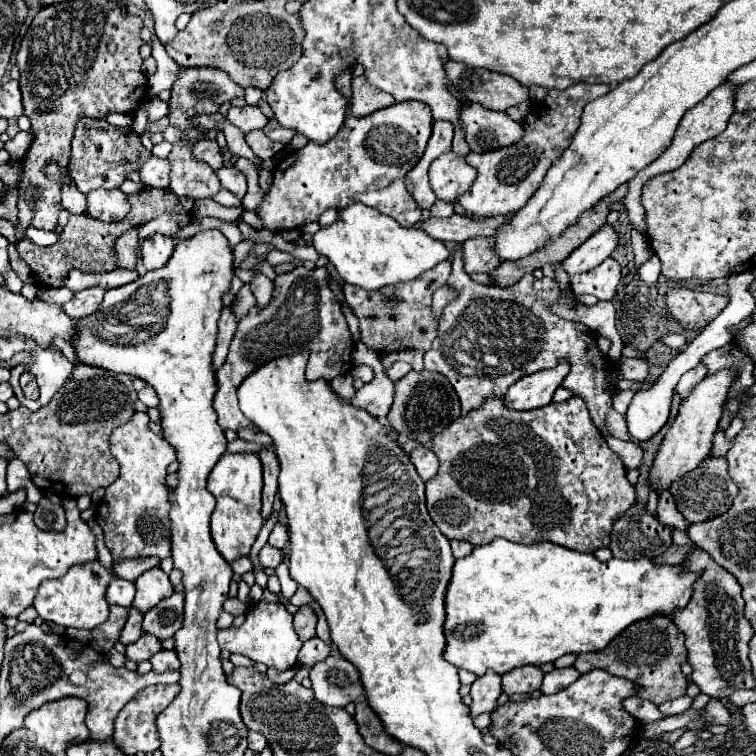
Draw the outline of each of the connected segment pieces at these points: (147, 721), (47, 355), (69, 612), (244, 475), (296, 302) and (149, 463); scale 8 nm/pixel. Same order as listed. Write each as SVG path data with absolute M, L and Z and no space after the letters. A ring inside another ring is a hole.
M157 684L157 686L149 686L145 688L143 692L139 692L117 716L115 720L115 736L113 736L113 742L125 752L125 754L149 754L149 752L155 752L159 748L159 738L157 738L157 728L155 728L155 718L157 714L161 714L169 704L171 700L177 696L179 692L179 684L171 684L171 686L163 686L163 684Z
M25 340L25 348L33 348L33 350L29 350L29 354L33 356L33 364L19 364L19 366L11 368L11 380L9 380L9 384L13 386L17 400L23 406L27 406L29 410L37 412L39 408L47 406L47 402L51 400L51 396L55 396L55 392L59 392L59 388L63 388L63 382L67 382L67 378L71 376L71 372L73 372L75 366L57 348L43 350L43 348L35 346L33 342L27 342L27 340ZM25 370L33 372L35 378L37 378L37 384L41 388L39 400L27 400L23 396L23 390L19 386L19 376Z
M91 560L91 564L75 564L75 568L69 568L69 572L59 580L45 580L39 586L33 606L39 612L39 616L47 622L65 628L93 630L95 626L103 624L109 616L109 604L105 600L105 592L107 584L113 578L115 578L113 568L105 568L99 560Z
M225 452L207 480L209 492L217 498L217 506L211 516L211 536L221 556L243 556L251 552L251 546L263 526L261 518L261 462L257 454L229 454Z
M299 266L293 272L277 276L271 304L267 308L251 308L249 316L239 322L239 328L233 336L227 354L227 362L217 370L219 388L215 394L213 408L219 416L219 426L223 430L231 429L236 432L242 428L259 431L239 409L235 396L237 386L243 382L245 376L249 376L255 368L263 366L267 360L285 354L295 354L303 348L311 350L311 358L307 364L307 380L333 380L335 376L351 370L353 338L341 312L341 304L329 288L329 272L325 268L307 270L305 266Z
M135 412L135 416L111 432L111 454L121 466L119 478L105 490L105 498L95 514L95 520L105 532L105 544L113 558L169 558L169 494L165 484L167 468L175 462L175 448L171 448L163 436L151 432L147 412Z

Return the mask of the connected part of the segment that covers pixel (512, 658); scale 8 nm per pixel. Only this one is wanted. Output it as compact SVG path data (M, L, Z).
M497 538L485 546L477 546L473 548L473 552L465 558L457 558L453 564L453 574L447 586L447 596L445 596L445 608L447 608L447 620L443 624L443 632L447 636L447 648L443 652L443 658L447 662L451 662L457 668L465 668L469 672L473 672L475 676L483 676L489 668L503 676L507 672L511 672L517 666L525 666L525 664L533 664L533 666L541 666L545 662L555 662L559 656L563 654L581 654L581 652L593 652L593 650L603 650L611 638L615 638L621 630L625 630L631 622L653 616L657 614L667 614L671 616L671 612L675 608L683 608L683 604L689 602L691 598L691 586L693 582L699 578L699 574L689 572L689 574L679 574L681 568L679 566L655 566L649 558L639 558L639 560L619 560L619 558L611 558L609 562L599 562L593 554L579 554L575 550L567 550L563 546L557 544L549 544L549 542L539 542L533 546L525 546L525 544L515 544L515 542L507 542L505 538Z

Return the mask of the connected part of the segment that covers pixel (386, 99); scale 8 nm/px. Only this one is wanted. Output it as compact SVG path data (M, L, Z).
M363 76L353 78L353 94L351 94L351 114L353 116L369 116L375 110L395 104L395 98L375 86L371 86Z

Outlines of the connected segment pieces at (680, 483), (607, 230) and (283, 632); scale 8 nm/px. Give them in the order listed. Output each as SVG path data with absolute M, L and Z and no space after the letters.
M707 457L703 460L703 464L699 464L699 468L695 468L687 476L671 484L671 494L675 498L679 512L685 516L687 522L703 522L719 514L725 514L731 508L733 498L737 494L737 484L729 476L725 457Z
M607 224L599 232L595 232L587 242L581 244L565 262L561 262L563 270L567 274L583 274L595 266L599 266L605 258L611 256L611 252L617 246L617 234L615 230Z
M267 600L255 602L249 608L247 618L239 628L219 630L217 640L219 640L219 646L223 650L229 650L231 654L243 654L243 656L247 656L255 662L263 662L265 666L275 668L275 670L293 668L297 664L297 654L303 646L297 632L293 630L293 616L287 612L285 604L267 602Z

